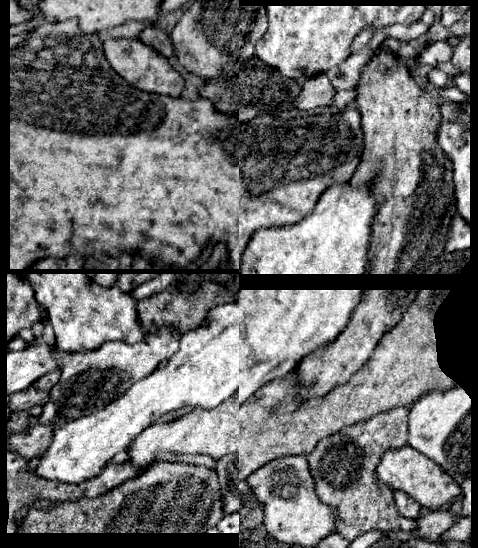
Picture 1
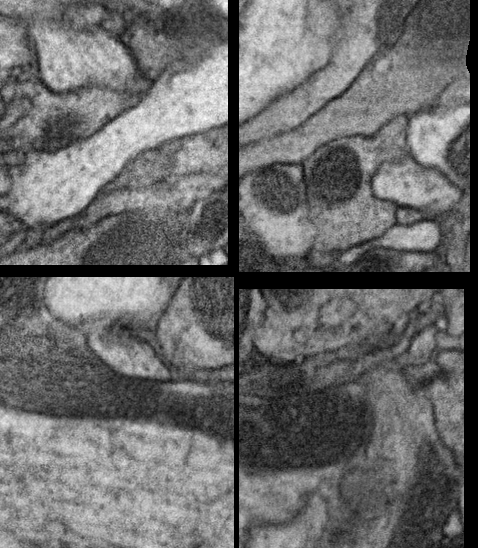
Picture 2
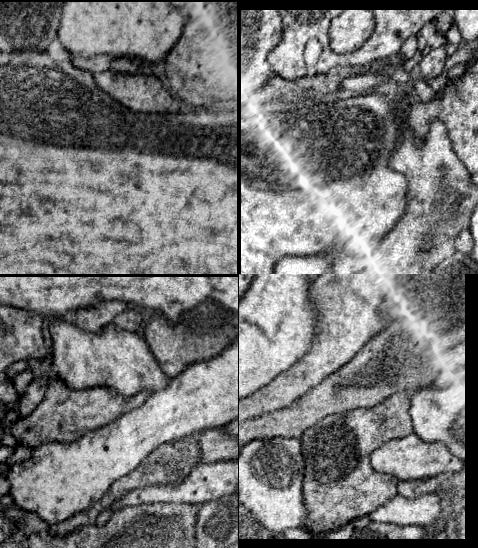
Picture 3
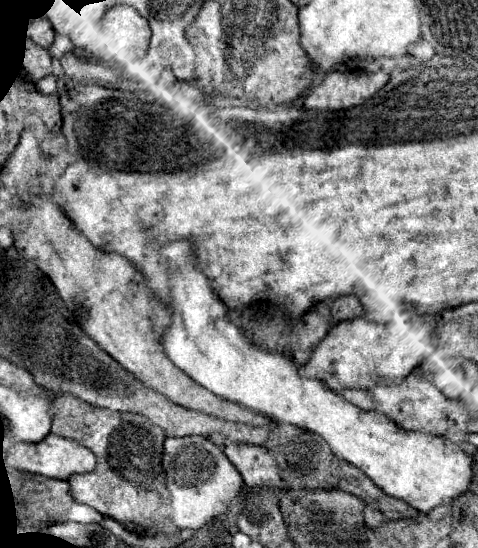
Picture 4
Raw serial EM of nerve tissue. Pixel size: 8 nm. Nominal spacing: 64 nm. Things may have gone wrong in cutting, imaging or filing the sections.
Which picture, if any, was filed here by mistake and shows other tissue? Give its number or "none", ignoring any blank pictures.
none

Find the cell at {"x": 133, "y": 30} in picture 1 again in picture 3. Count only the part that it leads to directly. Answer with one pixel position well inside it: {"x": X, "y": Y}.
{"x": 100, "y": 63}

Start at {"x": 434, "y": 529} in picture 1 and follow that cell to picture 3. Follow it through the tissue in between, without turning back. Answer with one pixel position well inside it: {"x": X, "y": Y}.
{"x": 425, "y": 510}

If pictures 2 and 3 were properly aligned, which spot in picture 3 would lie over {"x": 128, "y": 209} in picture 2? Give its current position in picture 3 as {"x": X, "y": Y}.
{"x": 143, "y": 502}

